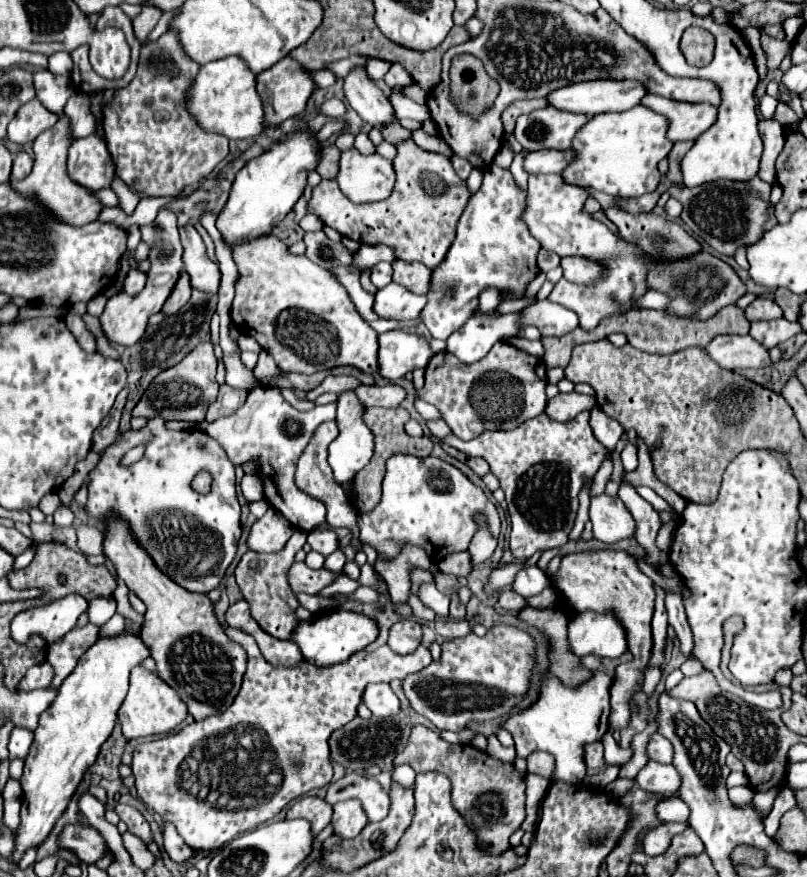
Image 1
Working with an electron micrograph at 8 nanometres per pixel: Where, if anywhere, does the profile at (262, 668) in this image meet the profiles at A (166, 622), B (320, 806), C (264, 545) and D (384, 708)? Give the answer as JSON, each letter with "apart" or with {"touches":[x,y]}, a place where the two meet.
{"A":{"touches":[241,680]},"B":{"touches":[296,799]},"C":"apart","D":{"touches":[369,684]}}

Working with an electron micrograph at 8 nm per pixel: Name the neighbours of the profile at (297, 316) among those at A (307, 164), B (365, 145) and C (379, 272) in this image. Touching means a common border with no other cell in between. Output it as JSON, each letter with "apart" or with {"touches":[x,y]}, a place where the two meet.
{"A":{"touches":[249,240]},"B":"apart","C":"apart"}

